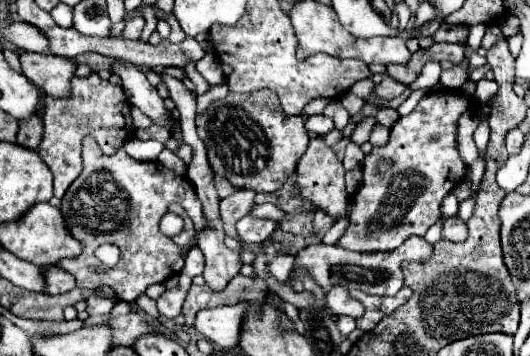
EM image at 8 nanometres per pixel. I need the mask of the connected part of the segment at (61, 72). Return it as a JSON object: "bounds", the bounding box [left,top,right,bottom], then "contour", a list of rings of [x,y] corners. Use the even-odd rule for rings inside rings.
{"bounds":[19,51,76,97],"contour":[[[23,51],[19,55],[22,73],[40,85],[46,95],[50,97],[66,97],[70,91],[70,79],[76,71],[76,61],[64,59],[64,57],[52,57]]]}

